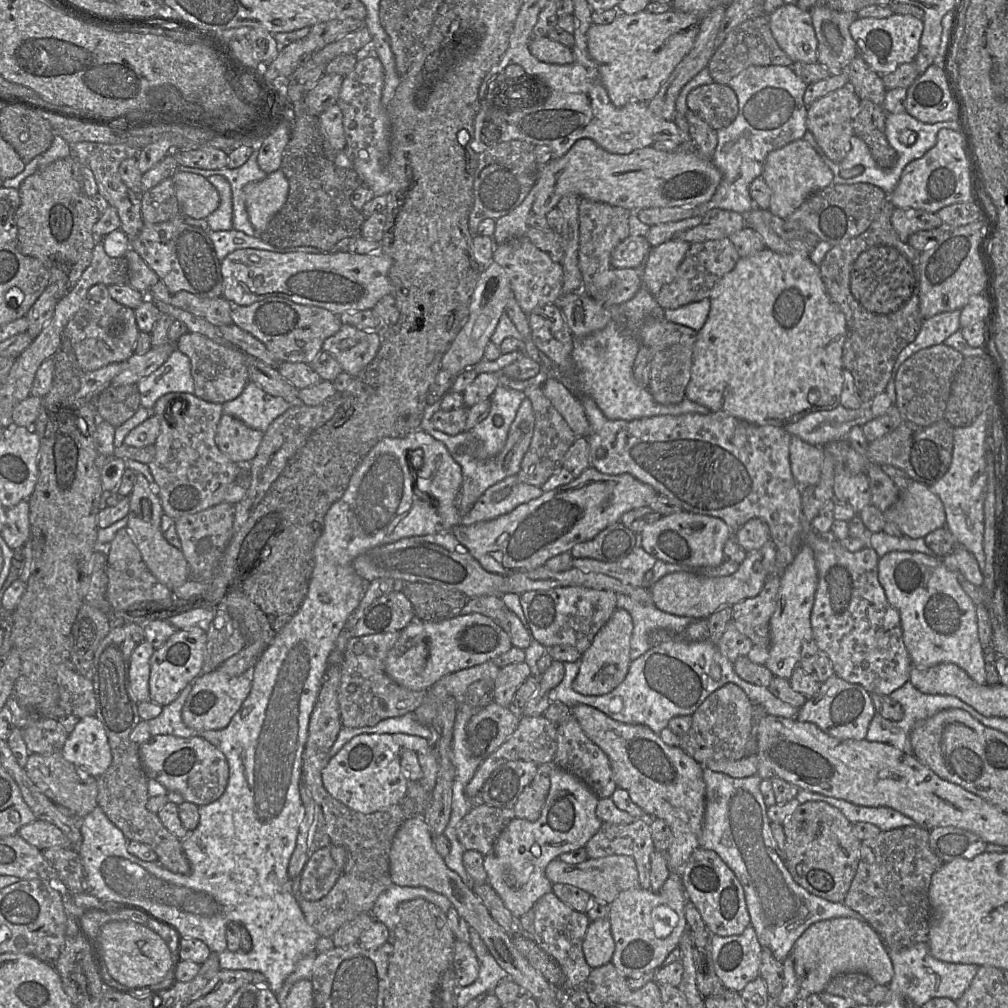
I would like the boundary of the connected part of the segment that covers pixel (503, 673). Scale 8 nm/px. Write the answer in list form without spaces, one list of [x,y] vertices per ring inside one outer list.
[[[525,662],[500,668],[492,689],[492,700],[503,707],[512,707],[516,690],[530,674],[530,668]]]

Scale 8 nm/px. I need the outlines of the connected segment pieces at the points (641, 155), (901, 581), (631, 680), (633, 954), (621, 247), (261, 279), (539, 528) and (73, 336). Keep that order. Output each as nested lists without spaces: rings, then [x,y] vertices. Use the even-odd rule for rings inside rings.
[[[677,109],[673,122],[686,134],[685,141],[679,144],[673,152],[660,151],[649,146],[636,149],[629,154],[614,154],[607,152],[590,138],[577,140],[564,156],[552,159],[539,167],[535,182],[538,188],[532,212],[538,216],[545,216],[557,206],[564,195],[570,193],[593,201],[623,207],[631,212],[644,208],[697,206],[707,203],[718,189],[722,178],[721,173],[712,160],[699,155],[689,135],[687,120],[685,116],[677,112]]]
[[[889,552],[878,561],[878,580],[888,602],[899,612],[903,642],[914,667],[927,669],[942,663],[952,663],[963,669],[977,684],[987,684],[983,647],[978,637],[976,606],[958,583],[956,575],[944,565],[942,558],[919,552]]]
[[[709,639],[696,642],[669,640],[652,647],[639,658],[632,660],[624,681],[604,695],[584,695],[575,691],[572,682],[579,672],[580,659],[563,664],[564,677],[550,690],[550,702],[560,701],[570,709],[578,704],[586,704],[616,721],[645,725],[656,734],[668,726],[671,718],[692,715],[711,693],[728,683],[738,685],[755,708],[764,709],[767,714],[795,718],[799,712],[799,708],[783,702],[767,687],[752,684],[739,677],[733,663],[722,655],[716,644]],[[701,658],[705,660],[703,666],[699,663]]]
[[[670,874],[659,892],[636,887],[622,891],[609,904],[608,919],[615,942],[614,966],[626,977],[639,977],[659,966],[675,948],[688,928],[685,918],[685,889],[680,875]]]
[[[629,235],[611,253],[611,266],[614,268],[641,268],[652,246],[645,236]]]
[[[237,249],[221,261],[222,296],[238,306],[278,296],[298,304],[325,308],[337,316],[346,311],[372,310],[382,297],[392,293],[389,279],[392,264],[393,260],[380,251],[368,254],[310,254]]]
[[[590,466],[570,483],[544,492],[539,498],[521,504],[507,514],[471,525],[456,525],[451,528],[450,532],[486,571],[510,575],[515,572],[536,569],[545,565],[548,559],[564,552],[570,552],[576,544],[593,539],[609,525],[619,522],[625,512],[645,506],[649,507],[657,496],[657,492],[651,486],[639,481],[629,473],[609,475]]]
[[[95,284],[88,290],[81,308],[67,323],[63,336],[70,341],[80,368],[89,372],[111,363],[125,362],[134,354],[139,333],[134,310],[116,302],[106,285]]]

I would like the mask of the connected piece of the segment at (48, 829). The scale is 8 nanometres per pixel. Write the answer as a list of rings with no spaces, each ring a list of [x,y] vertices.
[[[40,819],[22,826],[17,834],[41,851],[47,848],[73,849],[72,842],[57,826]]]

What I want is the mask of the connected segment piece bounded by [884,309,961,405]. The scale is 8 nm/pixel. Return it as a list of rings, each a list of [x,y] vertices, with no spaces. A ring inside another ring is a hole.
[[[957,309],[925,319],[915,340],[899,353],[884,391],[893,405],[896,404],[896,374],[902,363],[921,349],[943,343],[950,335],[961,329],[960,314],[961,310]]]

